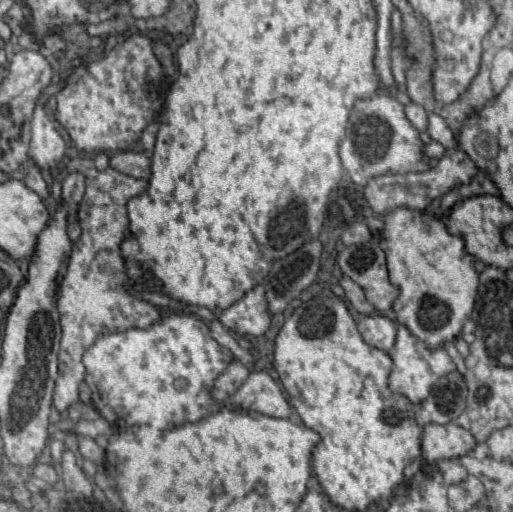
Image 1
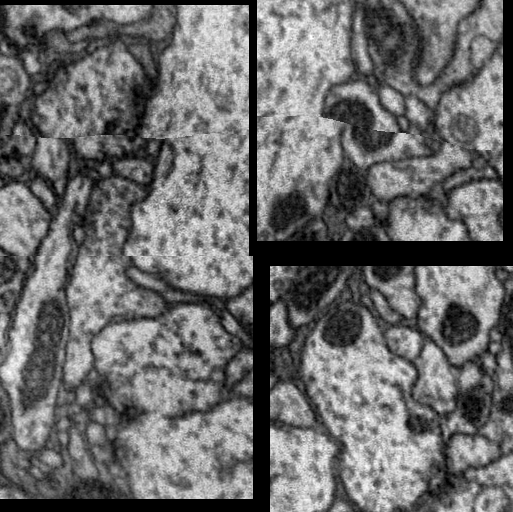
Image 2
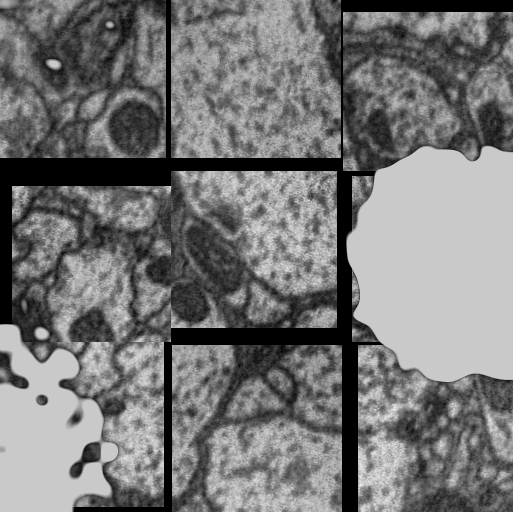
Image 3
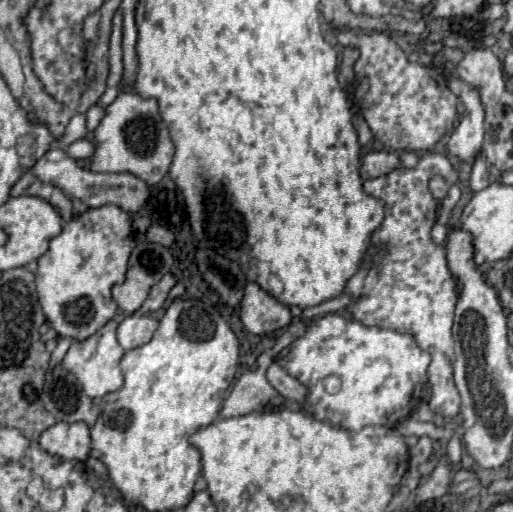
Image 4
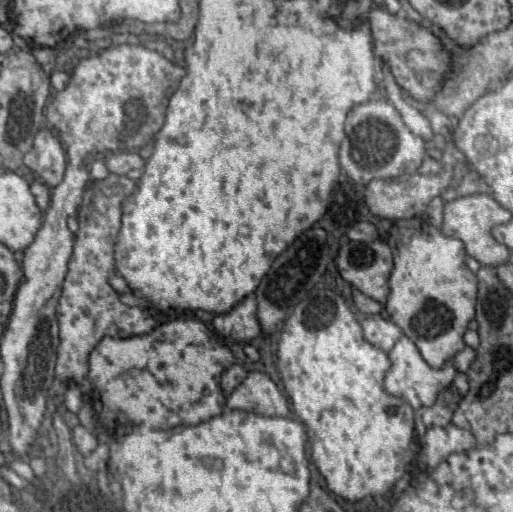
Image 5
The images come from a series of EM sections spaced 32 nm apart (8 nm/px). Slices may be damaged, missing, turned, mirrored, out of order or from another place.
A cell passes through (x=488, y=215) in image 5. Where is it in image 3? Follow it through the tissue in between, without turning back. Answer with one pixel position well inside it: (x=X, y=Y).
(x=50, y=234)

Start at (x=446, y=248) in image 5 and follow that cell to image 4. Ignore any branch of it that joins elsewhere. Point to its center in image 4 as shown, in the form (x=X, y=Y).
(x=73, y=280)

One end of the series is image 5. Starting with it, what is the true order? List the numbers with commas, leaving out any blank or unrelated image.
5, 3, 2, 1, 4

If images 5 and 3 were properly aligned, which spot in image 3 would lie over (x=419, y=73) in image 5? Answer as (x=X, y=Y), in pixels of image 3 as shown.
(x=88, y=60)

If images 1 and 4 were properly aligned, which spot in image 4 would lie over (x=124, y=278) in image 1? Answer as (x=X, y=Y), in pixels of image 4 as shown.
(x=388, y=278)

